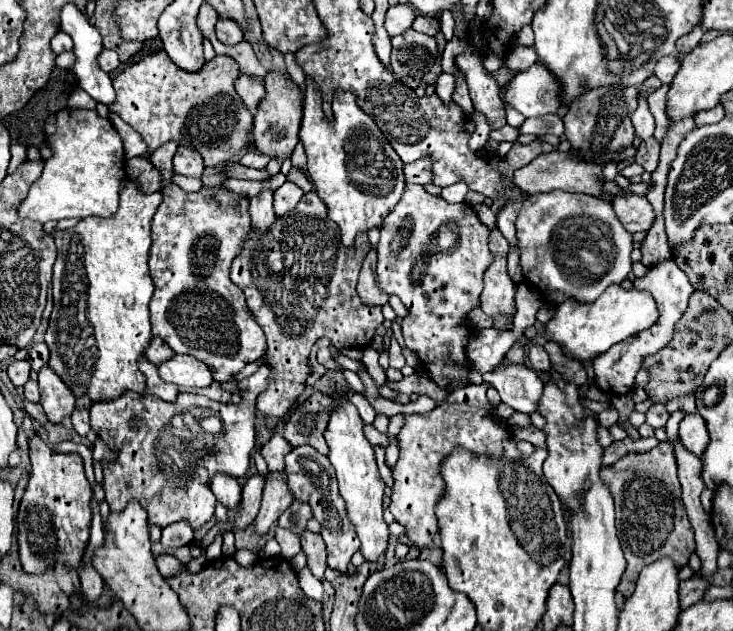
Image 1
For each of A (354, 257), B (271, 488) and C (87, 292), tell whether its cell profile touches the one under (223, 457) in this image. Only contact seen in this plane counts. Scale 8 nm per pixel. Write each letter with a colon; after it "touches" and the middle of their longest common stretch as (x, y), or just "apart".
A: touches (270, 374)
B: apart
C: touches (126, 391)

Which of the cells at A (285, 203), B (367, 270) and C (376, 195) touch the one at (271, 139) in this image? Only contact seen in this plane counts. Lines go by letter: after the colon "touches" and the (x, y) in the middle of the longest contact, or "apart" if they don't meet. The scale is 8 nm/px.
A: apart
B: apart
C: touches (301, 120)

